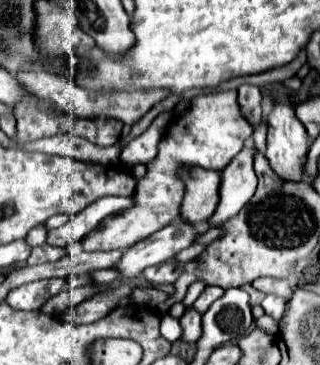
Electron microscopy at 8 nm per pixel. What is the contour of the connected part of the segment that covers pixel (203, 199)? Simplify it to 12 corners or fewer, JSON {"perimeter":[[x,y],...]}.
{"perimeter":[[184,169],[182,221],[208,221],[220,171]]}

